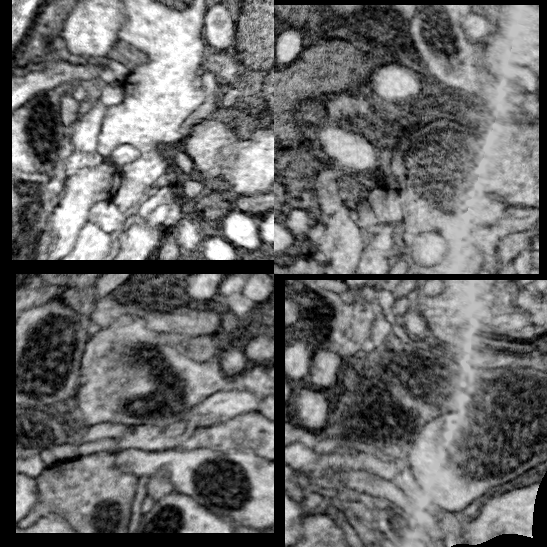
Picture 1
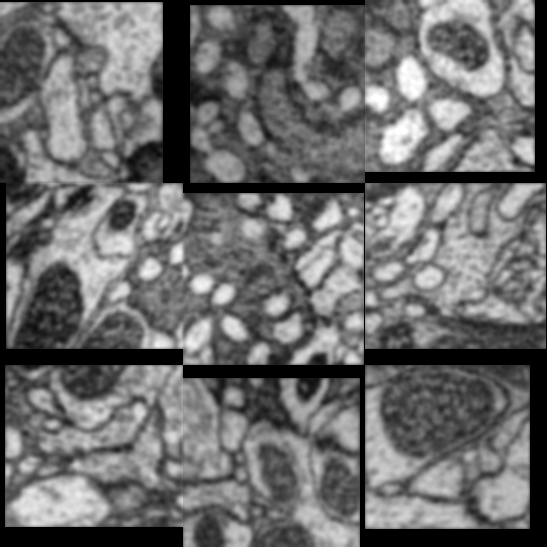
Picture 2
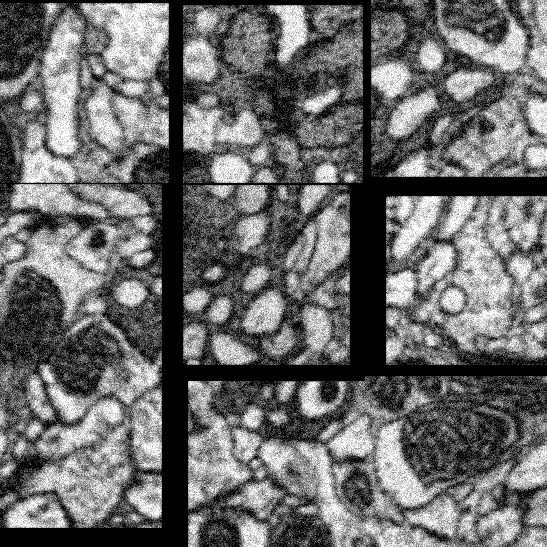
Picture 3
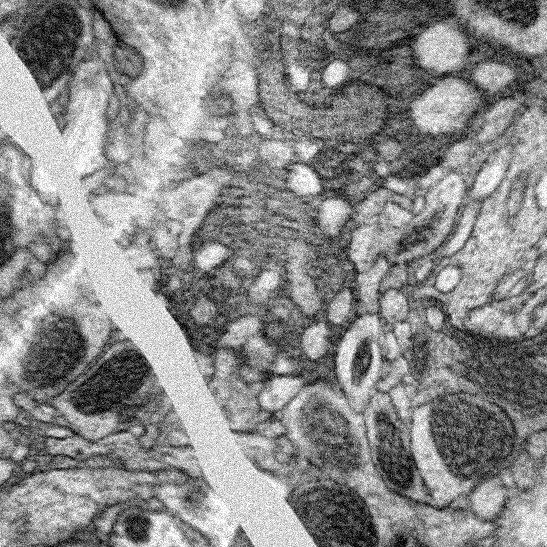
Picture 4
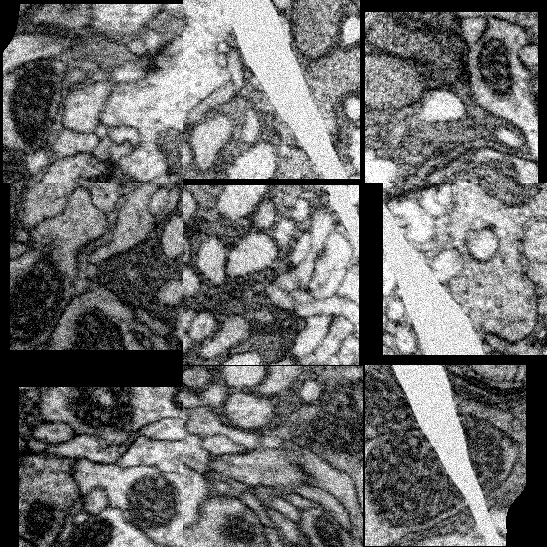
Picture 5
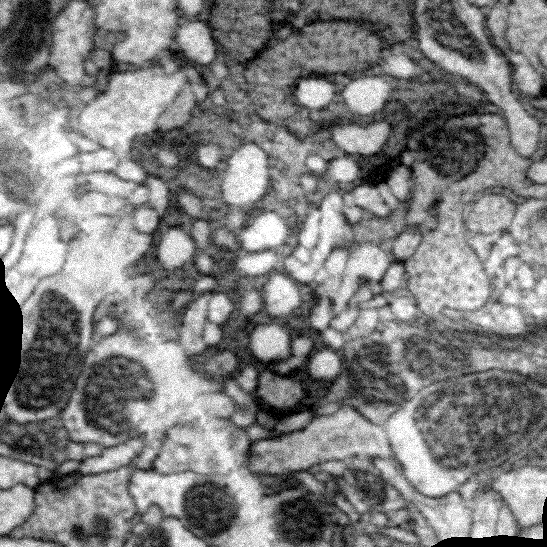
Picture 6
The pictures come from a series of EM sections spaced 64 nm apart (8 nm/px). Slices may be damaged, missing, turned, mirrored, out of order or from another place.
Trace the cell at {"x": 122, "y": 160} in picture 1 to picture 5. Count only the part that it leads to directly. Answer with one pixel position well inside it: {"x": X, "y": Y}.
{"x": 119, "y": 136}

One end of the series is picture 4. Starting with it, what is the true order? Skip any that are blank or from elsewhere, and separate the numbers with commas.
4, 2, 3, 6, 5, 1

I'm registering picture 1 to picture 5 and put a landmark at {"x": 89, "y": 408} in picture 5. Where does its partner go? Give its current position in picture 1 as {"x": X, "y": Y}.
{"x": 127, "y": 401}

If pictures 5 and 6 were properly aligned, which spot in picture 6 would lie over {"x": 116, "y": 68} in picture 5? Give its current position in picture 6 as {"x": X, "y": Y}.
{"x": 78, "y": 87}

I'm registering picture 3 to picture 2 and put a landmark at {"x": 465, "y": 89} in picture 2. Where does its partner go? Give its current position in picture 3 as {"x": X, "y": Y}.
{"x": 485, "y": 61}

